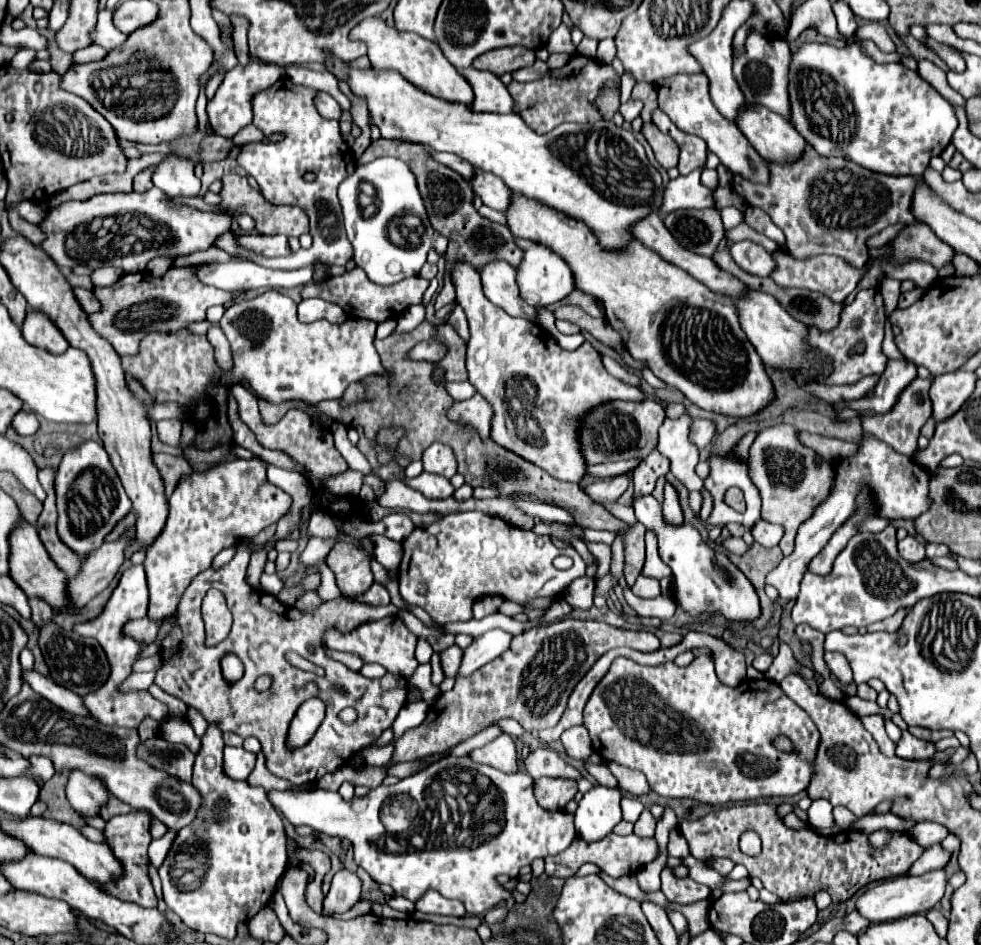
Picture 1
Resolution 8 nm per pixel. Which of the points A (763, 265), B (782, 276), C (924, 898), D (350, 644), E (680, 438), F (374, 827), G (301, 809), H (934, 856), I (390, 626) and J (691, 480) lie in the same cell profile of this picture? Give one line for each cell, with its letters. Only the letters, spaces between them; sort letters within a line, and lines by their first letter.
A
B
C
D I
E J
F G
H

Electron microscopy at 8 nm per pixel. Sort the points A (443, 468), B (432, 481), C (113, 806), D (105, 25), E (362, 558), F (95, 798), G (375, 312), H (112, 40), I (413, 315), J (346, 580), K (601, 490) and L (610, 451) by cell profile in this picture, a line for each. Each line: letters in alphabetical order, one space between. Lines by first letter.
A
B
C
D H
E J
F
G
I
K
L

